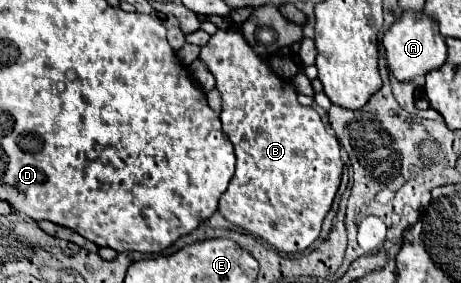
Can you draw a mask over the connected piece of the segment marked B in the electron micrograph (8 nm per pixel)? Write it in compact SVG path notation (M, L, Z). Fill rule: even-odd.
M217 29L209 43L201 47L199 59L207 65L215 77L215 89L221 93L223 133L235 147L237 169L227 187L227 193L219 199L219 213L233 225L247 233L267 241L281 253L305 251L321 233L321 223L331 209L333 197L341 183L341 147L337 137L323 125L319 113L313 107L303 107L297 101L293 85L277 77L269 65L245 43L237 29Z

